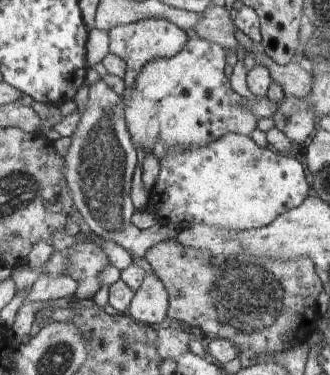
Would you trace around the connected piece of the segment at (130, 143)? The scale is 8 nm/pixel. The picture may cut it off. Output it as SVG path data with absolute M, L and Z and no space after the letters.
M96 80L88 87L85 110L70 135L70 146L63 156L64 180L67 181L68 192L72 194L80 218L94 235L104 238L104 241L116 242L134 258L143 258L148 246L166 238L175 239L179 227L157 222L148 229L140 229L122 218L121 201L126 194L124 188L128 190L134 168L140 164L140 148L136 148L136 142L128 132L127 113L122 104L124 96L116 92L116 88L108 88L104 80Z

